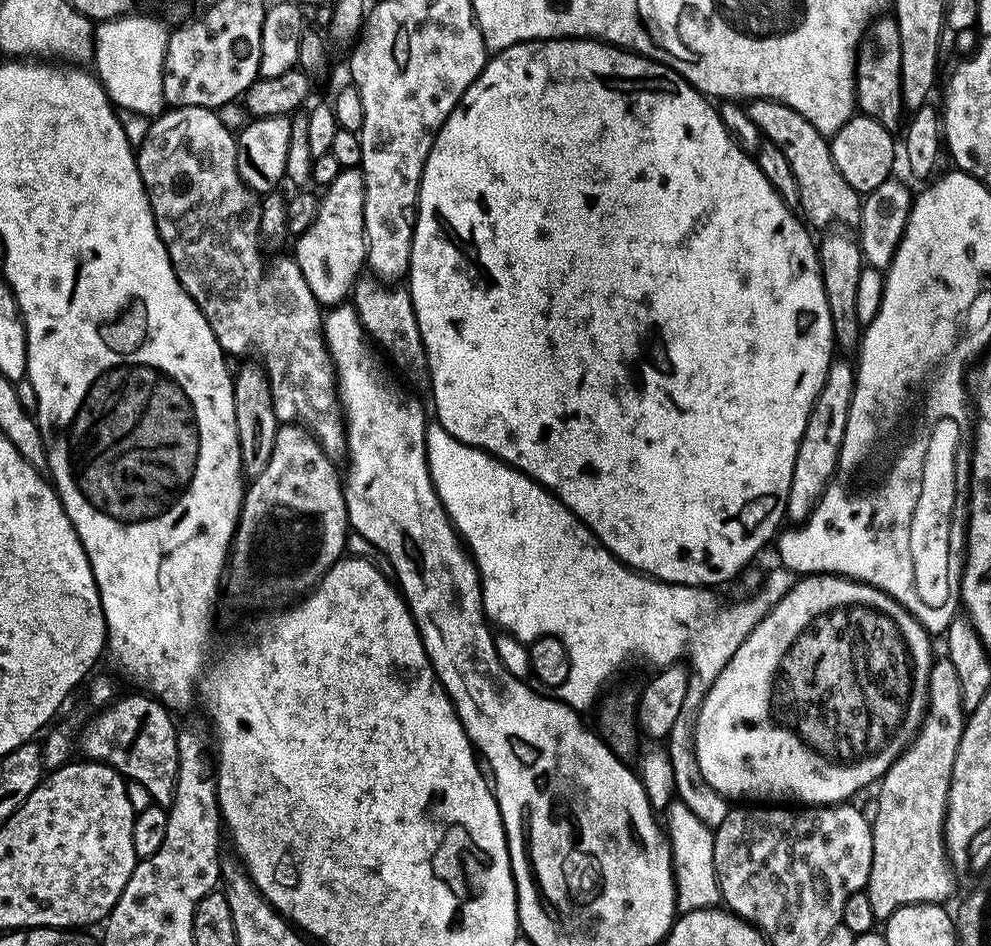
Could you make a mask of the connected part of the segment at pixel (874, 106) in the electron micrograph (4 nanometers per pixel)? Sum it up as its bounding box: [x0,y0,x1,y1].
[856,15,906,130]

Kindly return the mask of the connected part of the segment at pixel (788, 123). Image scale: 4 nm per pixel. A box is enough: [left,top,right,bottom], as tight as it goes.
[746,100,861,230]

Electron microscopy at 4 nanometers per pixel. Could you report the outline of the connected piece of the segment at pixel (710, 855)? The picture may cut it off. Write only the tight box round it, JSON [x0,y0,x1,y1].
[666,799,721,913]

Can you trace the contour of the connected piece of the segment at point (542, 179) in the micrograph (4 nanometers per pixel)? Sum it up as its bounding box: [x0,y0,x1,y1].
[406,38,834,586]

